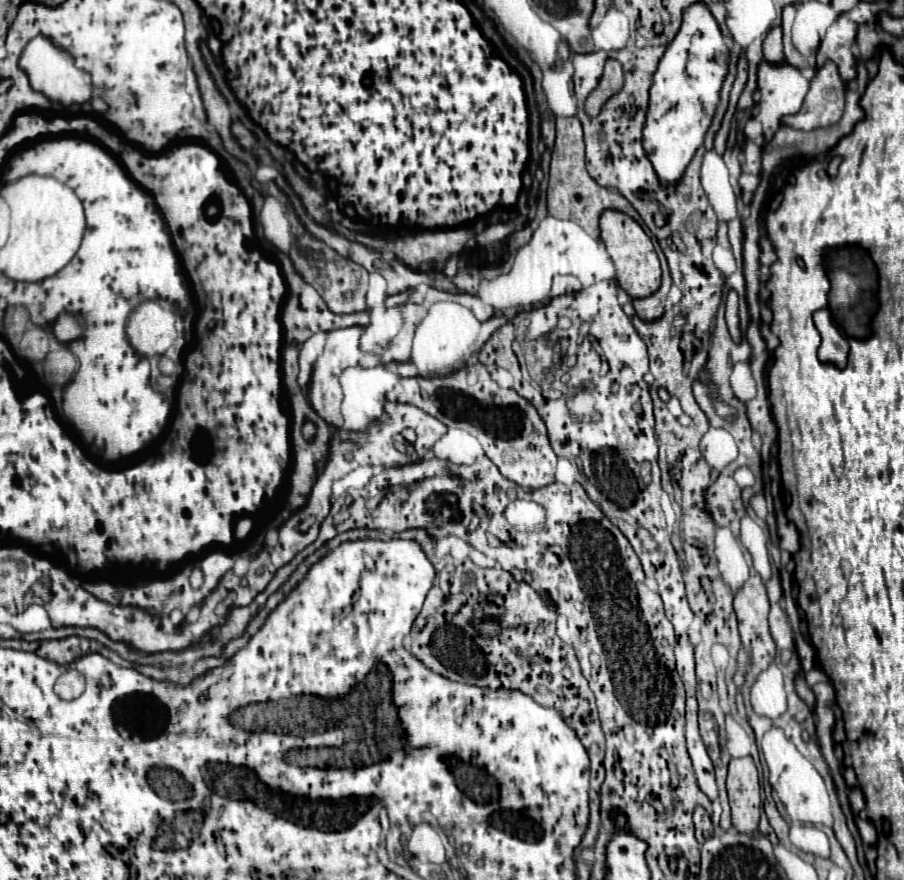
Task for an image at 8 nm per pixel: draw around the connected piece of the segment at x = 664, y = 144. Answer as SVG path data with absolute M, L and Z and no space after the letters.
M692 3L684 9L682 25L654 73L650 107L644 125L644 149L664 185L674 185L712 123L720 101L720 89L728 73L730 49L706 3Z

